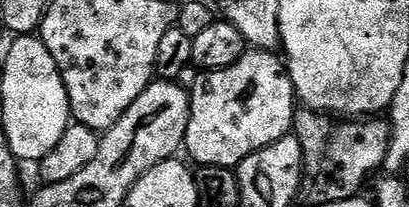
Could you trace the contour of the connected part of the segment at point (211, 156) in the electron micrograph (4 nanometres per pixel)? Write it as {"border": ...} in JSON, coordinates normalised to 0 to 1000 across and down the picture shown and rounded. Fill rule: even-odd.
{"border":[[[609,237],[584,295],[575,295],[575,314],[494,357],[489,377],[467,420],[462,580],[447,696],[474,792],[577,816],[594,773],[614,758],[614,739],[714,638],[721,444],[685,261]]]}

